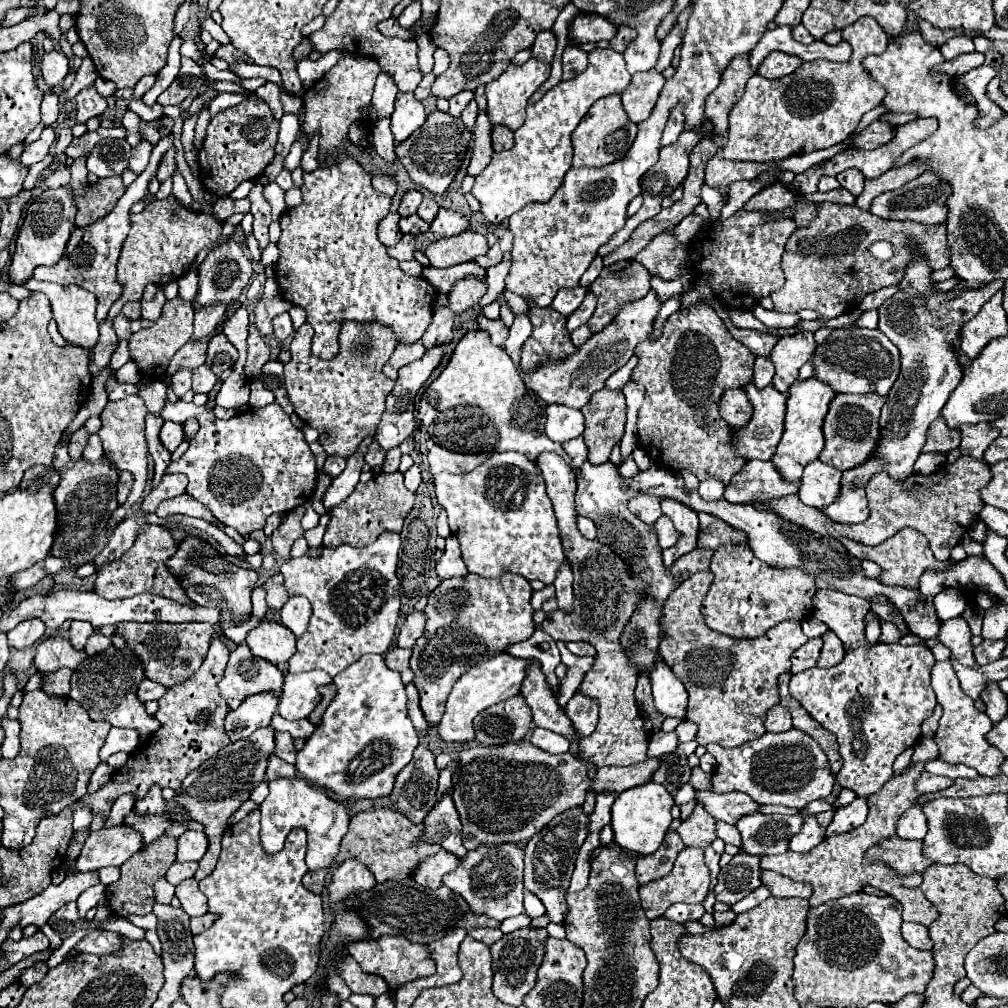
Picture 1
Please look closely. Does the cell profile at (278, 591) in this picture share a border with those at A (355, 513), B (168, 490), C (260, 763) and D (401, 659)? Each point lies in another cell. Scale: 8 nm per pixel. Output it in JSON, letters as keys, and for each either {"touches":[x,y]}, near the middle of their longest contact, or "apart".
{"A":"apart","B":"apart","C":"apart","D":"apart"}

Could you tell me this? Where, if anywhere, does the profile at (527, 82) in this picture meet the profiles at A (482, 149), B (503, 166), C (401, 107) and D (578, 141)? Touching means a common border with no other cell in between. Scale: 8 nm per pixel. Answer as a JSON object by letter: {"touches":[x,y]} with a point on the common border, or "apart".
{"A":{"touches":[488,118]},"B":{"touches":[524,119]},"C":"apart","D":"apart"}

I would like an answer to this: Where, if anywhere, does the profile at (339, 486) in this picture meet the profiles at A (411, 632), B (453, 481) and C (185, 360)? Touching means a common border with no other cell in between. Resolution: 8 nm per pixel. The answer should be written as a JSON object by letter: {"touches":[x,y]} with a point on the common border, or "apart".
{"A":"apart","B":"apart","C":"apart"}

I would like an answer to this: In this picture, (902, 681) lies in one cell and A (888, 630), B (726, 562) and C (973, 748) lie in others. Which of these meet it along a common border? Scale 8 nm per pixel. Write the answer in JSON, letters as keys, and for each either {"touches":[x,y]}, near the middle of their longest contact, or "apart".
{"A":{"touches":[889,643]},"B":{"touches":[812,602]},"C":{"touches":[931,683]}}

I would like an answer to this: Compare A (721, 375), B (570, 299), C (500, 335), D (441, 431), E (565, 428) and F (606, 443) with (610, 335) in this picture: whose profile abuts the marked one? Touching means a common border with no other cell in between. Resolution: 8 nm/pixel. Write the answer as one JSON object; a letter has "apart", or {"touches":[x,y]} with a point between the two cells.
{"A":{"touches":[639,342]},"B":"apart","C":"apart","D":{"touches":[541,398]},"E":{"touches":[565,404]},"F":{"touches":[591,397]}}

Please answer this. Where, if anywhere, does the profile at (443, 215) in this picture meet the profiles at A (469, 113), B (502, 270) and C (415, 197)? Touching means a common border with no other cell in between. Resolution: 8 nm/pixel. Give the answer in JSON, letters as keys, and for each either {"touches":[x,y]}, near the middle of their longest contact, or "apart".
{"A":"apart","B":"apart","C":"apart"}

